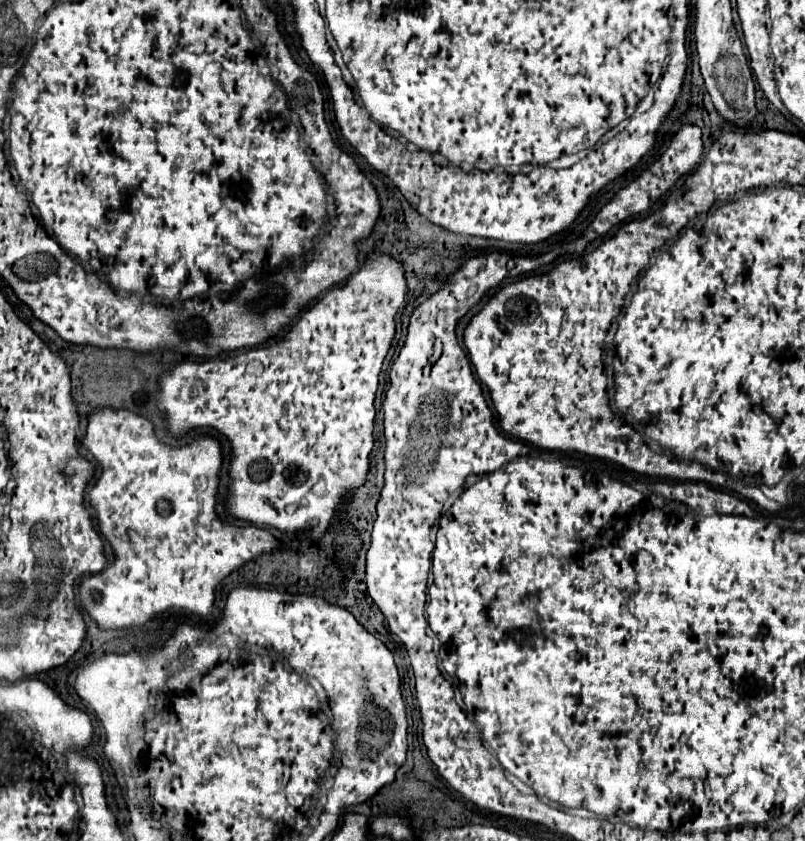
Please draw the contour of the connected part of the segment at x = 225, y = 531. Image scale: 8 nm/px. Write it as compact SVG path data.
M105 407L89 417L81 445L103 469L91 489L91 505L99 517L99 532L117 555L107 569L85 577L79 587L81 607L101 629L137 627L167 609L185 609L197 615L209 615L215 600L215 585L223 577L257 555L279 547L265 529L253 525L235 527L217 517L215 495L219 485L217 473L221 465L221 447L213 437L199 437L189 445L169 447L155 439L153 425L145 417L128 409Z

